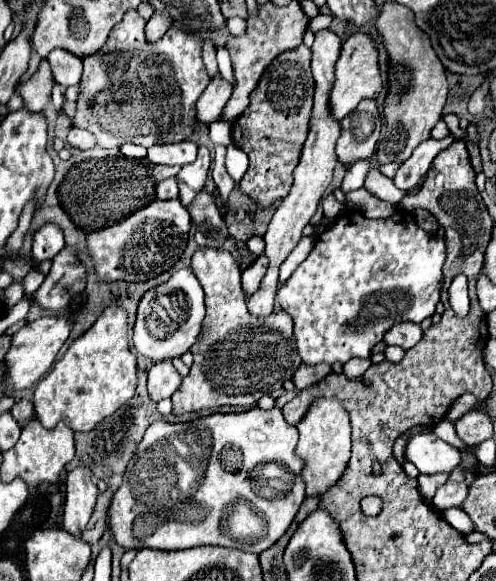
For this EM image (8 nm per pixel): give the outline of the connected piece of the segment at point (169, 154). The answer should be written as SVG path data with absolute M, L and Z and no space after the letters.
M191 140L177 142L177 144L161 144L147 150L147 158L153 164L167 164L167 166L185 166L193 162L197 156L197 144Z

